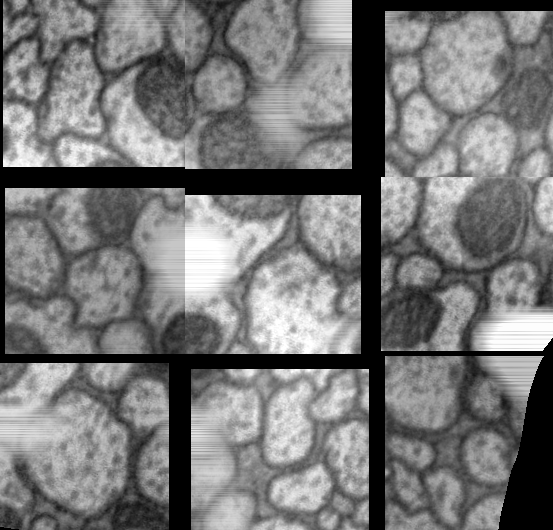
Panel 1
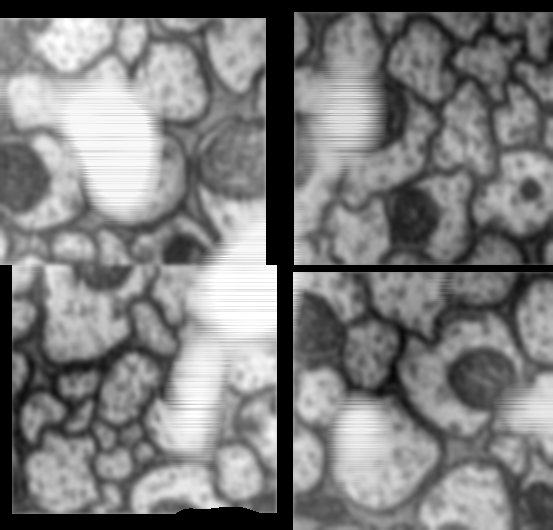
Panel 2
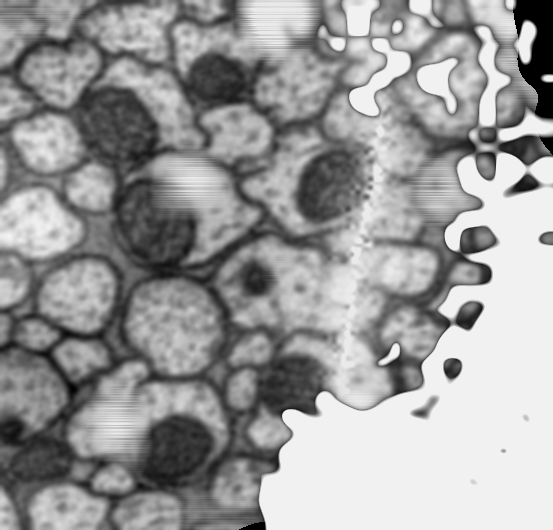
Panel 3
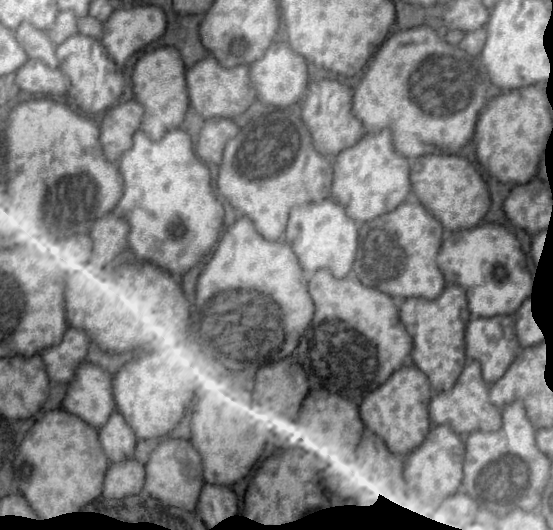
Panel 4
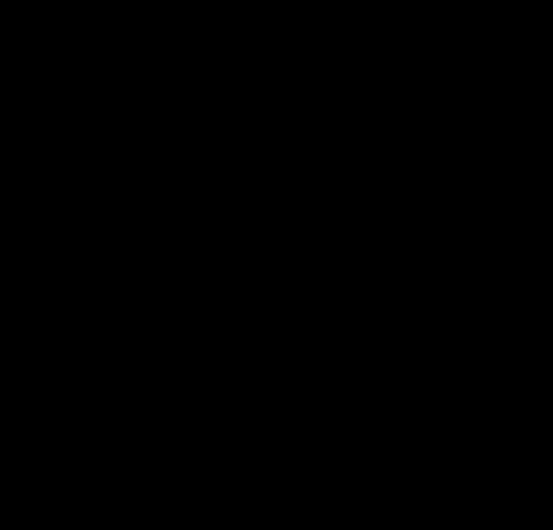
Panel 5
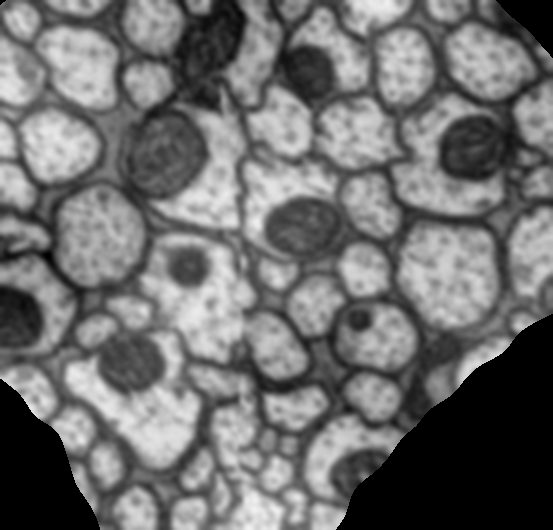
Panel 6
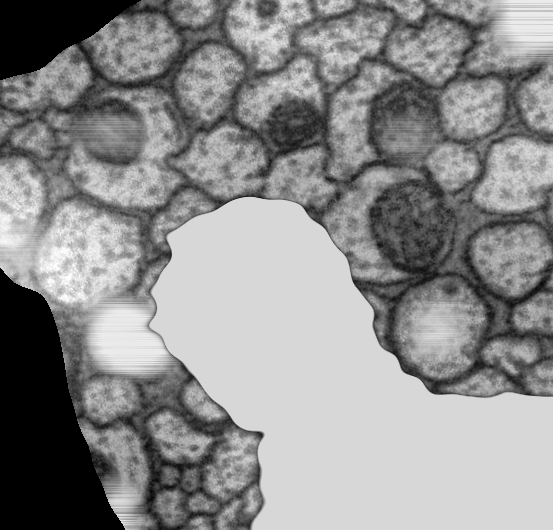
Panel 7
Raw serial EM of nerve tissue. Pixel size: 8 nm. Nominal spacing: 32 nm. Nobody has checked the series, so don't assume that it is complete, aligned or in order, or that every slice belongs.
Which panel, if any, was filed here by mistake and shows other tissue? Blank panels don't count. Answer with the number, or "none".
none

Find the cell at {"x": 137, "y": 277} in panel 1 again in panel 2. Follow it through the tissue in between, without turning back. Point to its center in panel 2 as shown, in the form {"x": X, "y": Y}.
{"x": 407, "y": 288}

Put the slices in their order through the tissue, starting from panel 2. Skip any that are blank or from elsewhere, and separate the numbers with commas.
2, 7, 6, 3, 4, 1

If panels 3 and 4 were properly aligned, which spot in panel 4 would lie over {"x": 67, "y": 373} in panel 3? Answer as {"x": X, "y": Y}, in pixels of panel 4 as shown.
{"x": 78, "y": 412}

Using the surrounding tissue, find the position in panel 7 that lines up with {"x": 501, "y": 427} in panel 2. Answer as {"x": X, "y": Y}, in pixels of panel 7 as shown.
{"x": 61, "y": 136}

